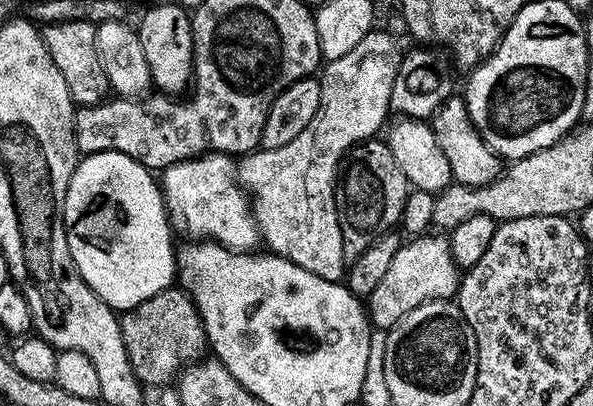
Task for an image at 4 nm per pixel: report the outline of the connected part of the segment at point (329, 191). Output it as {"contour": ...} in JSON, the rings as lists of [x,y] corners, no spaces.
{"contour":[[[379,31],[365,34],[342,58],[326,61],[323,76],[318,77],[321,106],[317,106],[313,122],[289,146],[256,150],[237,164],[237,179],[253,201],[262,241],[274,255],[284,256],[309,270],[309,274],[317,274],[317,278],[339,282],[345,276],[343,239],[335,205],[341,161],[355,145],[372,139],[378,133],[375,131],[388,123],[391,112],[393,82],[404,53],[399,52],[398,42],[389,33]]]}

